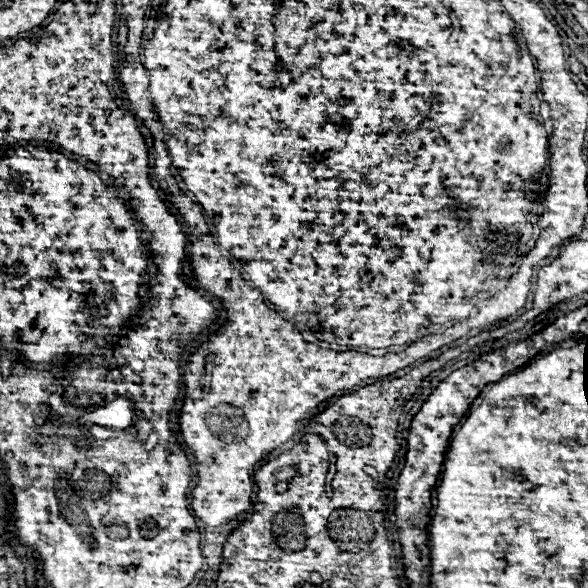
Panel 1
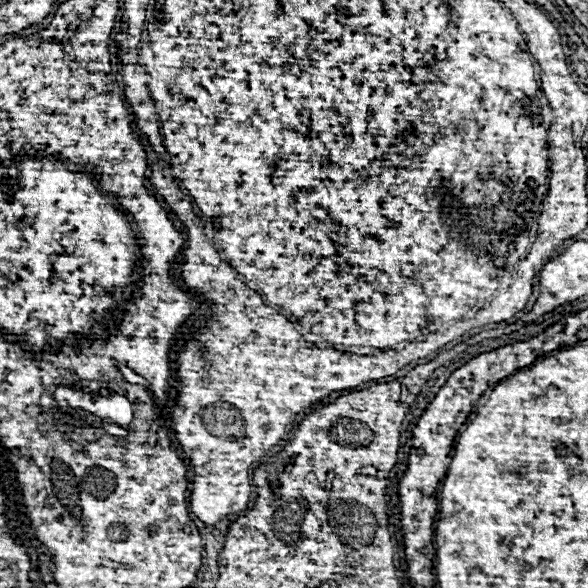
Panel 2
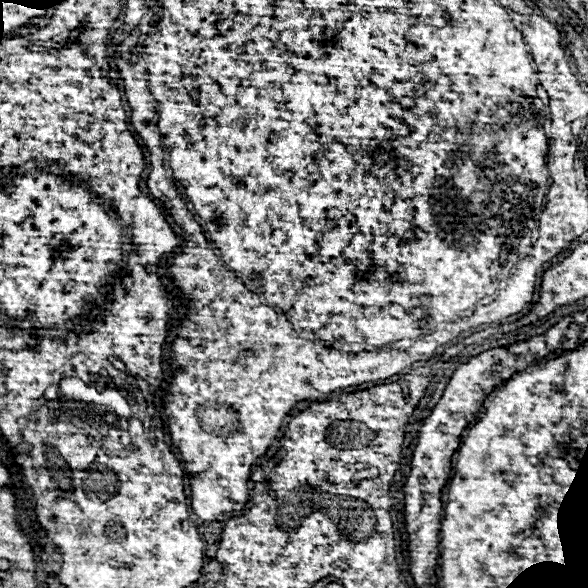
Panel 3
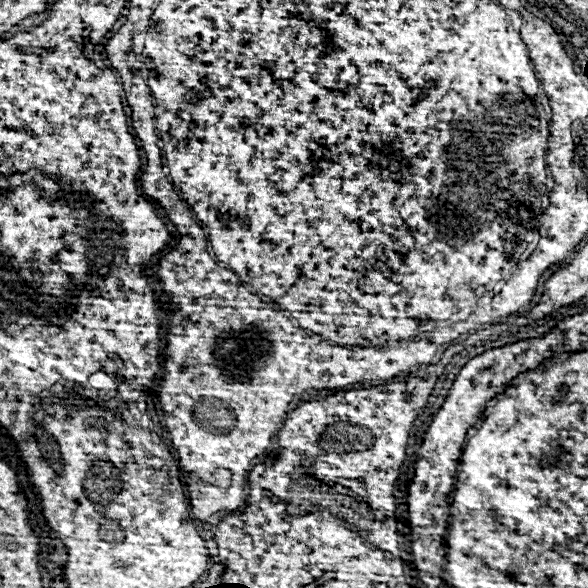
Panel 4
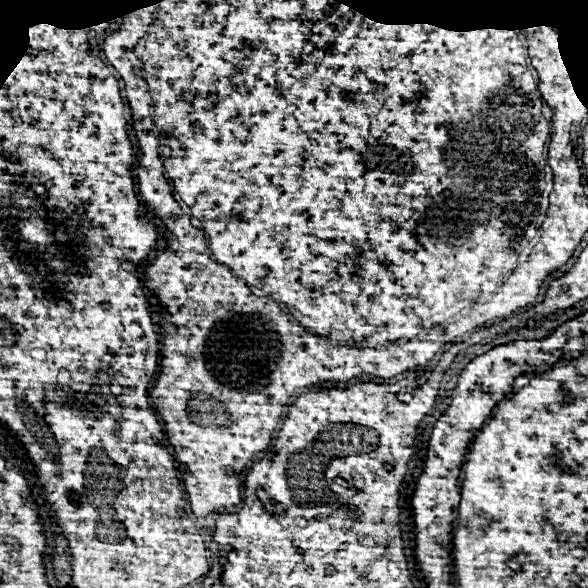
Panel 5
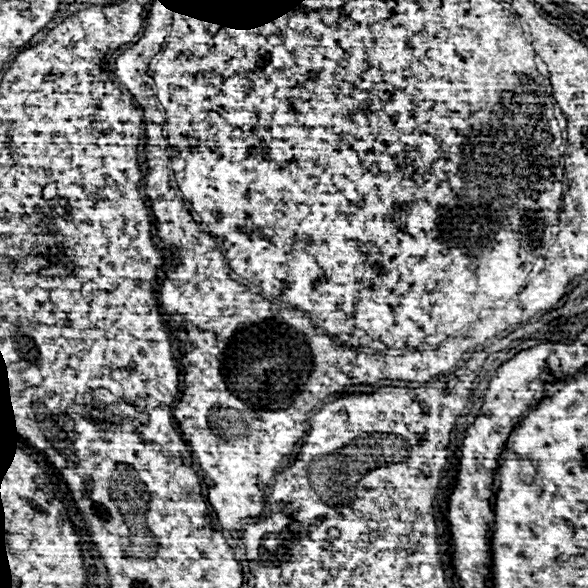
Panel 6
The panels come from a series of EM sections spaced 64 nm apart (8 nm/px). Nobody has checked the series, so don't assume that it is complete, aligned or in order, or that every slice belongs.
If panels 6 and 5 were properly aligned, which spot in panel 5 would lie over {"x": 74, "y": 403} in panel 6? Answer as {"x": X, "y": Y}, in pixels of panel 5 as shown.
{"x": 49, "y": 381}

